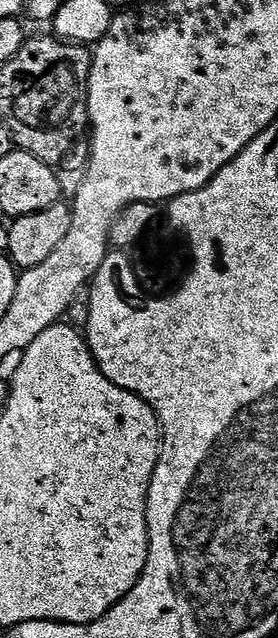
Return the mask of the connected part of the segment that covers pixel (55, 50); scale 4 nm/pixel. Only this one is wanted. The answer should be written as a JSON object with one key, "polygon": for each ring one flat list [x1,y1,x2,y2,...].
{"polygon":[[51,34,40,35,37,39,25,38,22,49,18,49,16,59,16,123,42,133,52,133,70,125,74,113,76,97,87,95,88,78,92,68,92,51,79,43,65,42]]}

